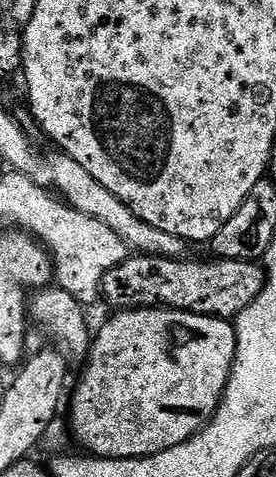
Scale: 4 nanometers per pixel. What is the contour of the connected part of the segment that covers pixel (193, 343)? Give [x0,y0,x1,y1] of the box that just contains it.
[69,307,237,461]

